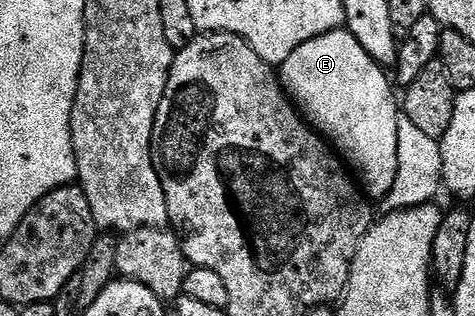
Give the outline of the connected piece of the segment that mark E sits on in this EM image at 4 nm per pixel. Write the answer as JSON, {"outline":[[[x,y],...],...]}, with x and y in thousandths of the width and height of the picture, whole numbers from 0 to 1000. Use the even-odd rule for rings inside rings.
{"outline":[[[718,89],[667,123],[651,123],[651,136],[634,136],[634,149],[625,149],[625,161],[617,161],[617,174],[608,174],[608,187],[585,209],[583,228],[587,256],[621,342],[665,421],[712,475],[737,544],[752,563],[762,608],[781,630],[804,630],[819,617],[838,535],[836,383],[844,345],[836,329],[836,294],[832,307],[823,285],[825,247],[806,234],[813,231],[808,209],[796,206],[728,89]]]}

